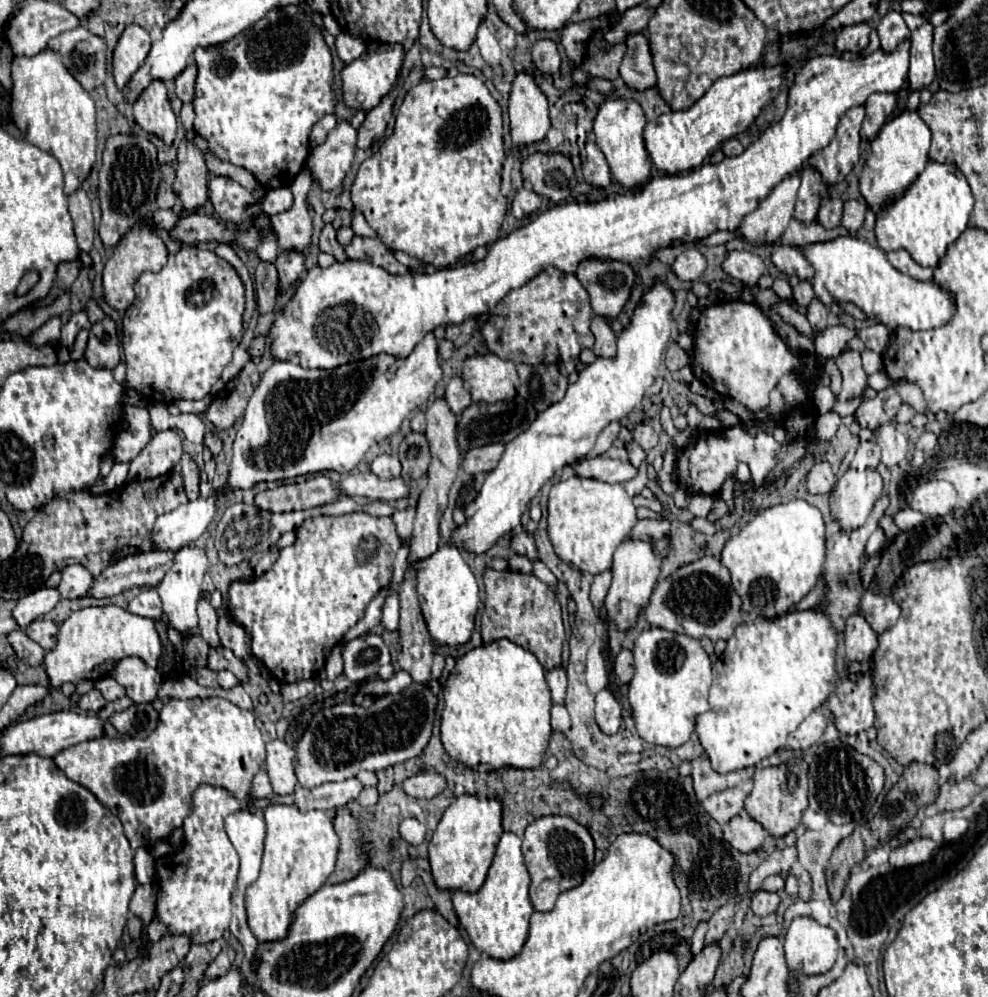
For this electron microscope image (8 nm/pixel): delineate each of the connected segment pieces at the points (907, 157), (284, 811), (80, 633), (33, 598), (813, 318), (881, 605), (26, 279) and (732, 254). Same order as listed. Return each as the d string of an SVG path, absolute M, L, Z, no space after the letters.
M904 109L900 115L892 117L888 123L882 125L878 137L872 141L870 157L866 159L860 175L860 193L874 211L886 207L892 199L900 197L908 189L908 185L914 183L914 179L920 175L928 161L928 149L930 129L918 115L918 111Z
M268 805L264 809L264 821L266 843L260 877L246 889L248 927L262 943L286 937L292 913L326 883L340 851L332 819L320 809L300 811L296 805Z
M116 605L104 607L84 607L72 611L70 617L62 623L56 649L48 651L44 657L44 667L52 687L60 687L62 683L78 683L82 679L104 679L112 673L114 665L130 655L138 655L150 667L156 667L158 657L162 655L162 643L158 639L158 631L154 627L154 619L134 615Z
M50 587L38 589L36 593L30 593L28 597L22 597L16 603L16 607L14 607L14 619L24 629L28 623L32 623L40 615L46 615L50 609L54 609L58 601L60 601L58 589L50 589Z
M814 297L812 299L812 305L808 305L808 309L806 309L806 317L808 317L808 321L812 323L812 327L816 329L816 331L822 331L822 329L826 329L826 325L828 325L828 309L824 307L824 303L818 299L818 297Z
M866 591L860 599L860 615L870 623L872 631L880 635L898 621L900 607L888 595Z
M35 271L28 272L21 280L16 290L17 296L26 294L39 280L39 275Z
M728 251L726 259L722 263L722 269L730 277L742 281L748 287L756 285L762 275L768 275L768 269L762 263L762 259L748 251Z

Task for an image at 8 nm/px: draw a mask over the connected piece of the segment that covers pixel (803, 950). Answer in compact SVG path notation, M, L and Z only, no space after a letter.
M796 917L784 937L786 963L794 975L818 975L832 969L838 953L836 933L812 917Z

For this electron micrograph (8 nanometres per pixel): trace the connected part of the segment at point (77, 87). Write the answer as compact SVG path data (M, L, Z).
M44 49L34 57L14 57L12 61L12 121L22 133L26 135L26 141L40 147L46 153L52 153L62 171L64 171L64 193L70 195L76 189L80 189L82 181L90 175L92 165L96 161L96 107L92 97L82 89L82 85L68 73L68 69L62 65L62 59L58 53Z

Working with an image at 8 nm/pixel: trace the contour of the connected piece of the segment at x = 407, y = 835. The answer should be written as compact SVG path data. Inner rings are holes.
M404 819L400 821L398 829L402 838L406 839L408 843L412 845L418 845L424 841L424 835L426 835L426 827L420 825L416 819Z

